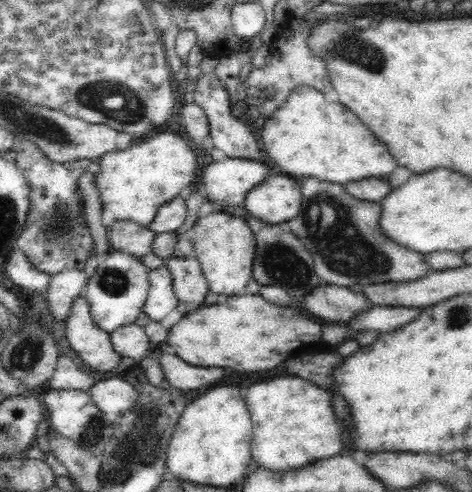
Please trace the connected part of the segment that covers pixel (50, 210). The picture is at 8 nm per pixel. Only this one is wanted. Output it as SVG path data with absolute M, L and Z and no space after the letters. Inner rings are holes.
M18 133L14 137L15 165L24 174L30 188L30 206L24 230L16 246L27 255L36 269L55 275L67 268L83 269L88 255L94 251L90 229L82 215L81 194L77 192L77 181L88 172L88 159L58 163L50 160L43 150L26 136Z

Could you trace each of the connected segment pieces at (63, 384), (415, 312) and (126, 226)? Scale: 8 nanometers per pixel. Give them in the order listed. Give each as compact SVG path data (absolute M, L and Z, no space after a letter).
M62 356L56 362L56 370L52 374L52 378L48 379L48 386L56 390L81 390L89 392L94 384L94 378L88 376L86 372L82 372L72 358Z
M374 305L356 319L350 320L346 326L359 332L375 330L385 333L418 319L422 312L422 307Z
M112 219L108 239L110 249L126 252L135 257L152 253L154 232L151 228L142 226L131 220Z

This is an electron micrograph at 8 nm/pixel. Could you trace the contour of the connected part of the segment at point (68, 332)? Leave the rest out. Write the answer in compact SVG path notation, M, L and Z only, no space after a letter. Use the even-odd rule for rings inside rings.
M76 297L67 314L65 336L69 346L88 366L110 372L120 364L122 355L114 351L110 333L94 323L86 297Z

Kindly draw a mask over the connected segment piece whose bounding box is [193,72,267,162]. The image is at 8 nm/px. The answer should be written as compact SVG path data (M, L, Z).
M214 72L208 75L200 75L194 91L194 102L200 106L208 117L208 126L210 127L210 134L212 139L212 148L222 150L226 156L230 158L252 159L256 161L265 162L264 152L258 147L258 142L254 138L250 127L244 122L232 115L231 107L233 101L228 95L226 87L220 82Z

